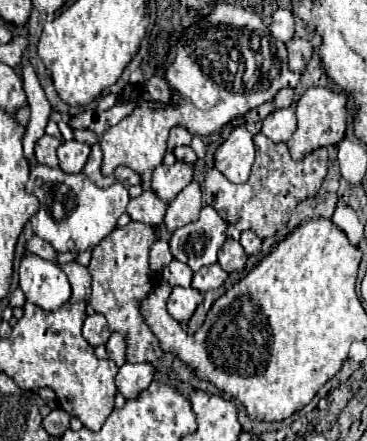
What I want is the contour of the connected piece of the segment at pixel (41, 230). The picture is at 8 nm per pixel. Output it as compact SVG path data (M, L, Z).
M31 164L29 168L27 188L39 200L39 210L31 218L31 226L35 234L49 242L57 252L93 250L103 238L107 238L107 234L111 234L119 216L127 208L129 192L119 182L109 188L97 188L83 172L67 174L61 168L49 168L43 164Z

